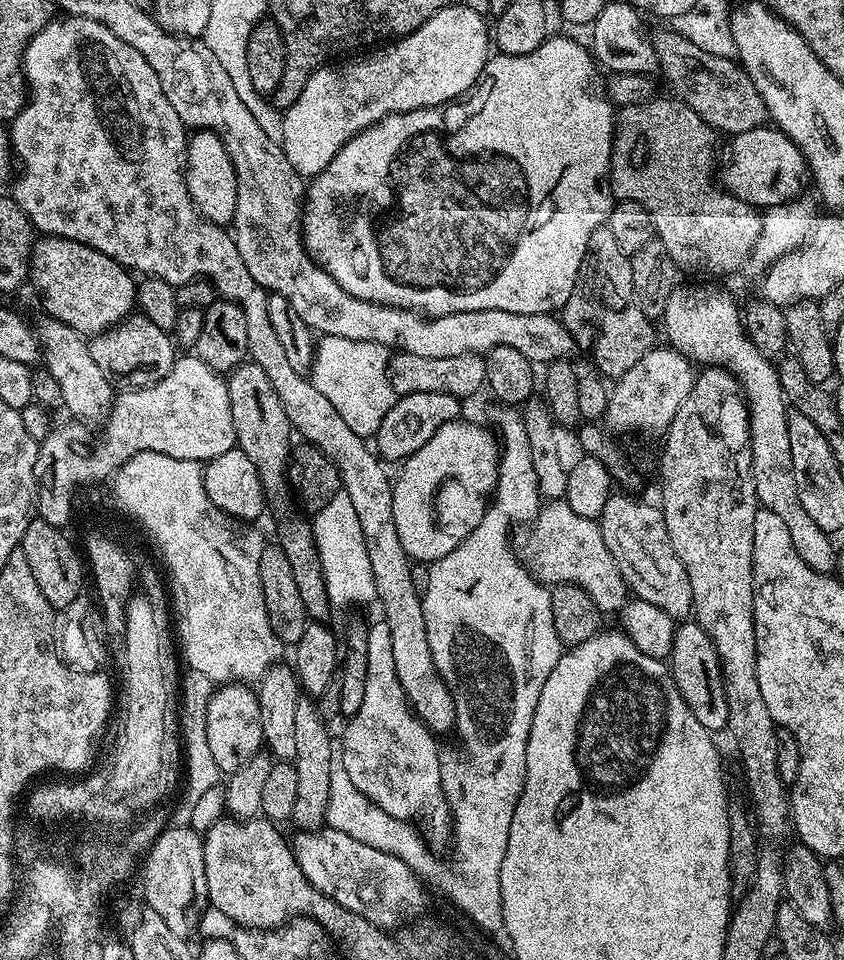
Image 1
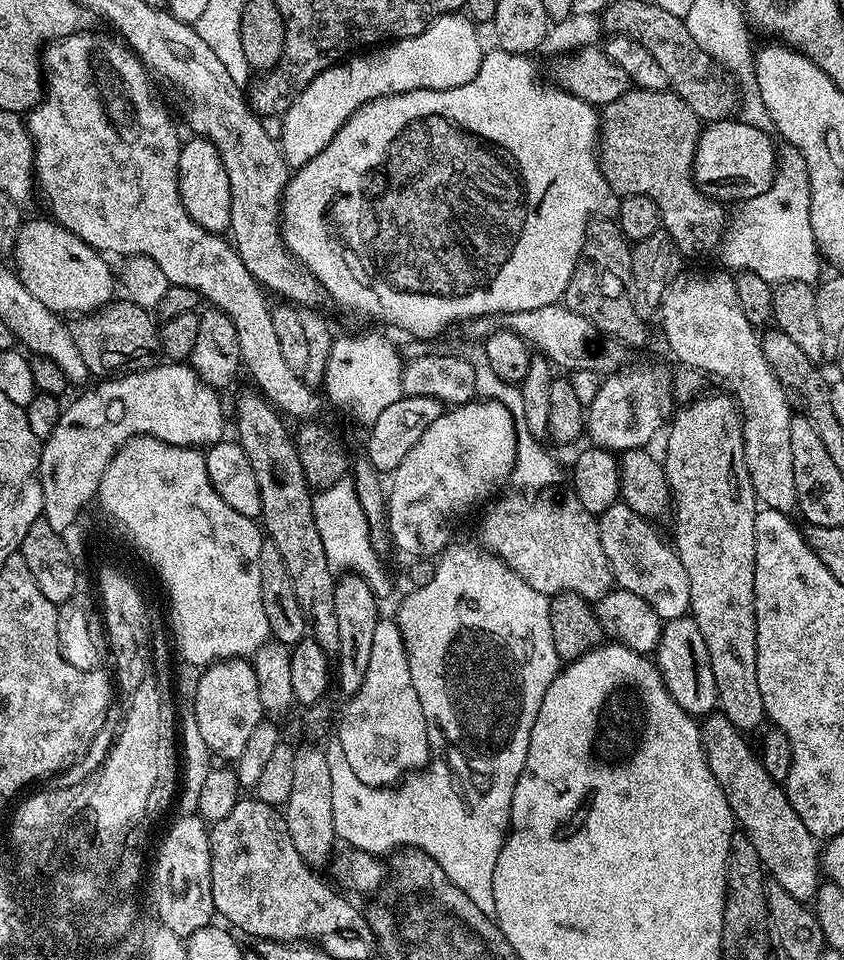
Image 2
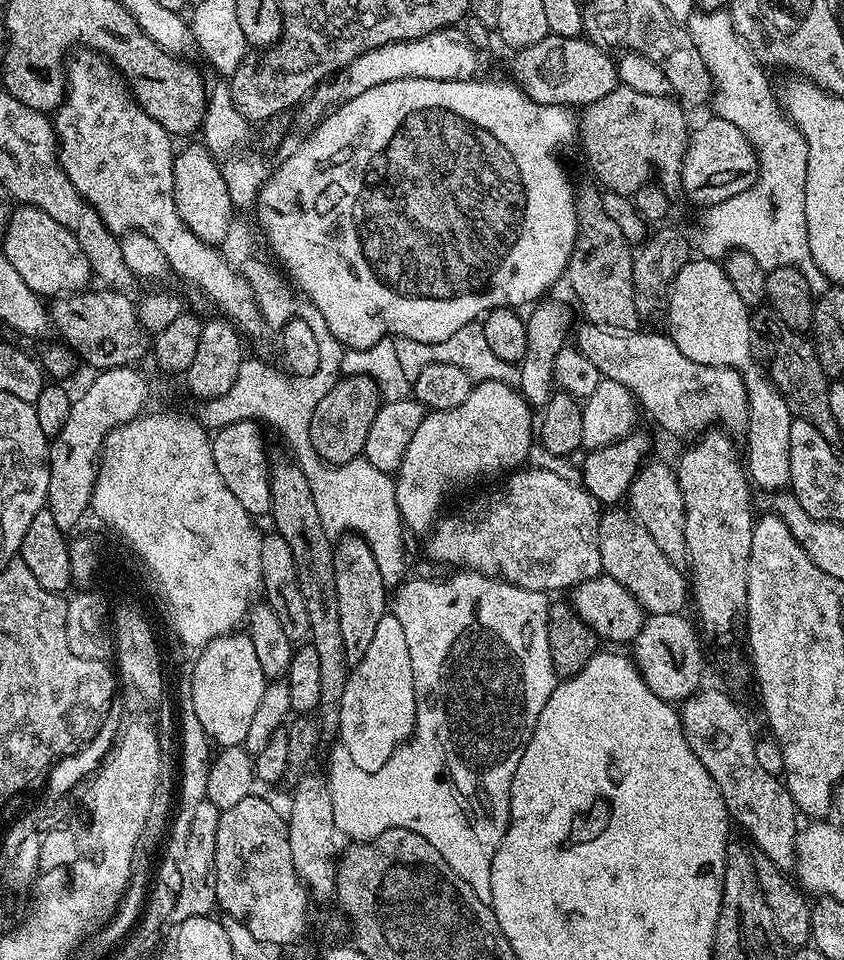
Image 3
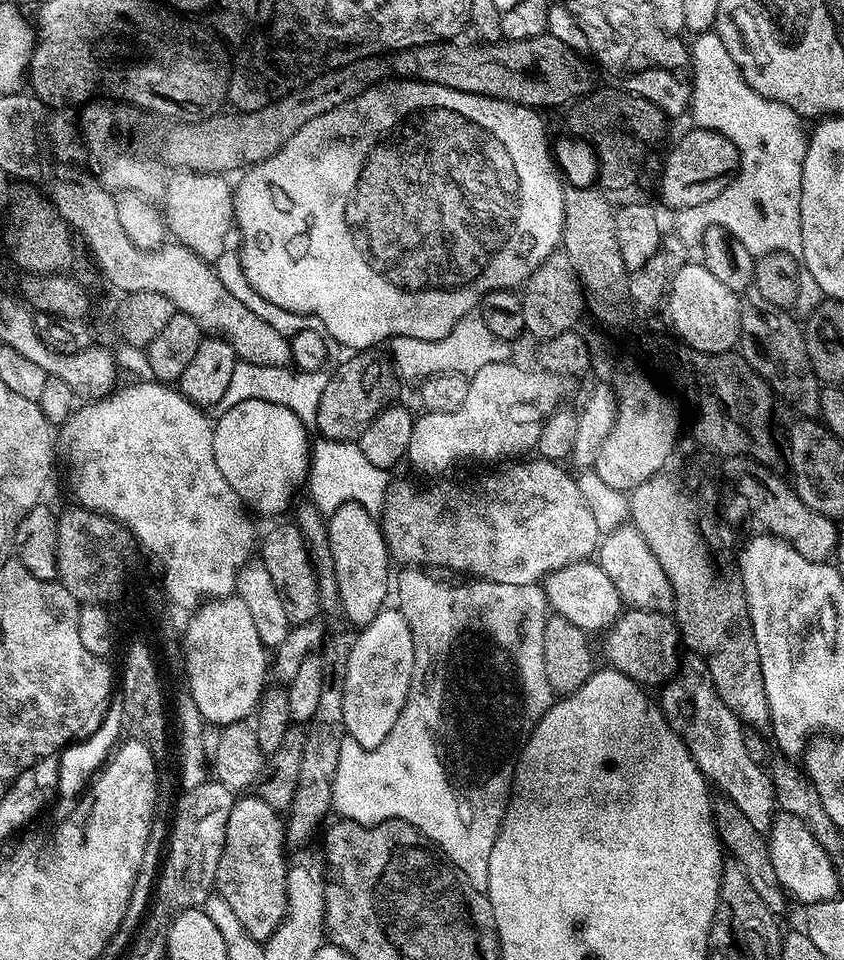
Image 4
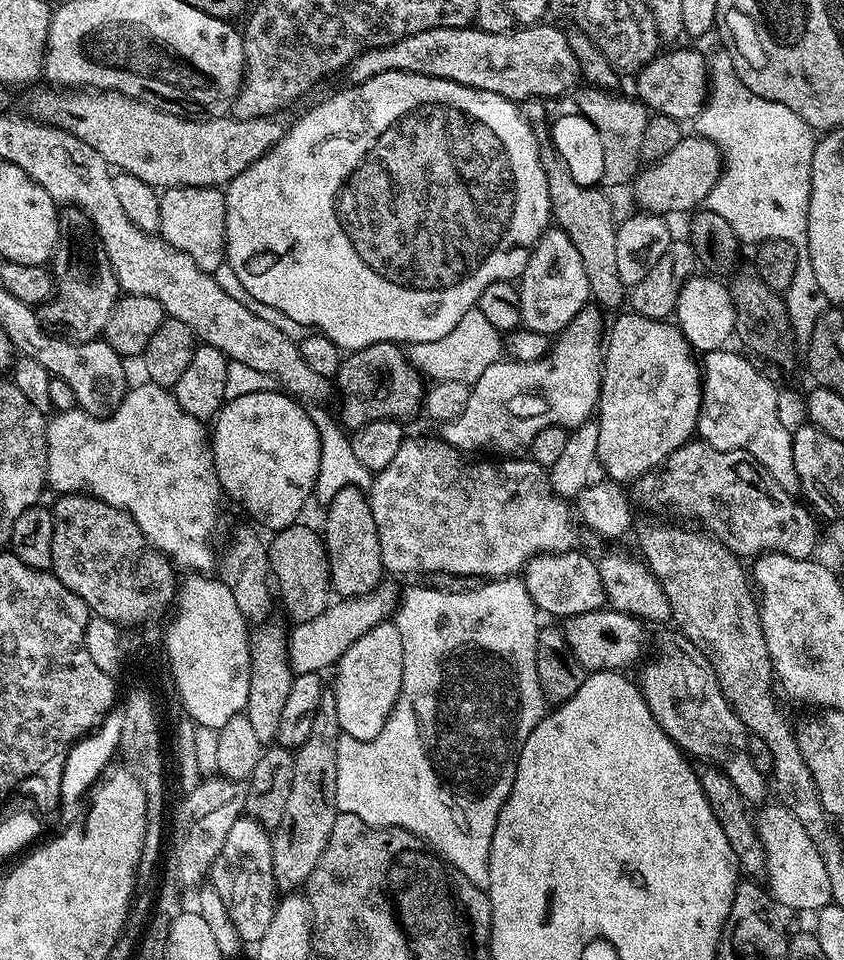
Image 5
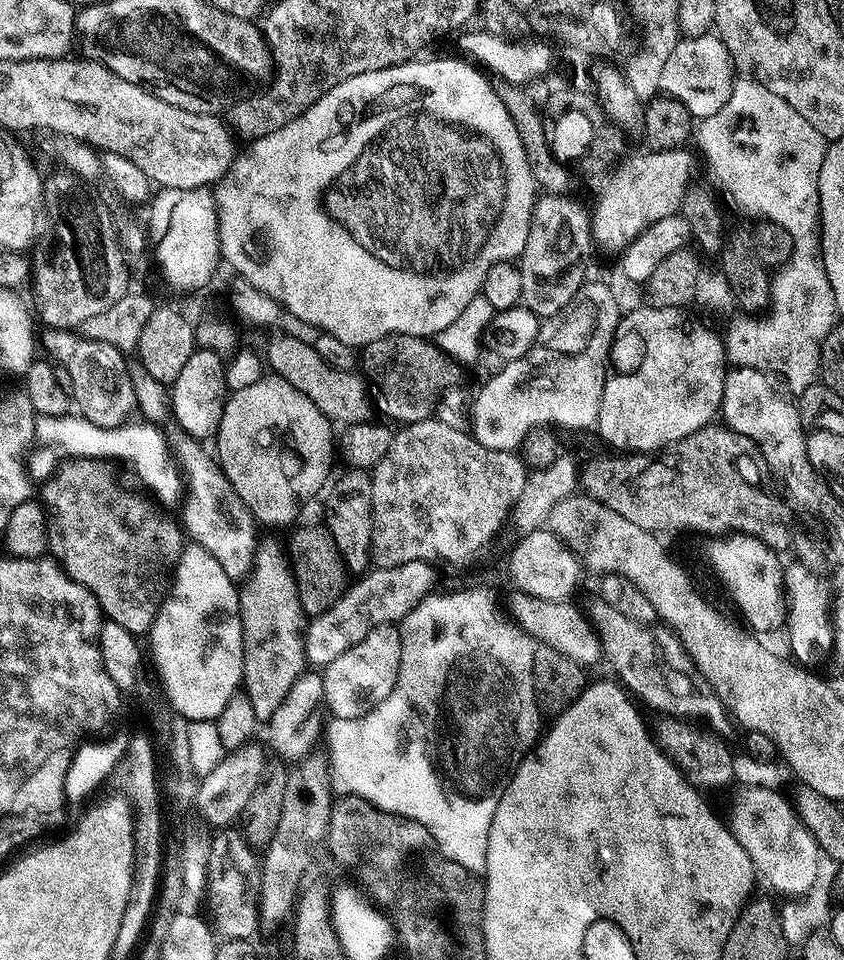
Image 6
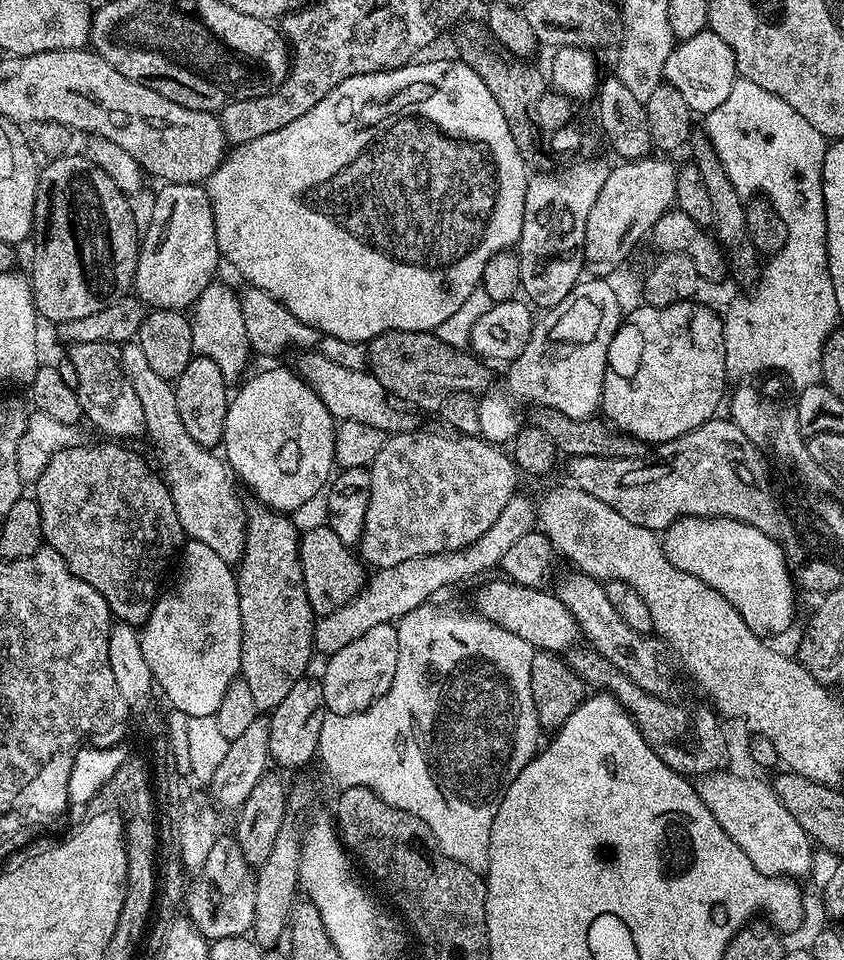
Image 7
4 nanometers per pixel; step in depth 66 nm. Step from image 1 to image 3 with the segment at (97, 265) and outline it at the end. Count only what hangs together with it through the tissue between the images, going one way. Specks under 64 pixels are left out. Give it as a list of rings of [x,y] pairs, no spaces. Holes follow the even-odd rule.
[[[20,206],[13,211],[2,238],[2,251],[10,258],[10,266],[22,274],[22,282],[41,298],[79,294],[89,287],[88,280],[93,279],[92,267],[82,246],[78,246],[78,238],[40,208]]]

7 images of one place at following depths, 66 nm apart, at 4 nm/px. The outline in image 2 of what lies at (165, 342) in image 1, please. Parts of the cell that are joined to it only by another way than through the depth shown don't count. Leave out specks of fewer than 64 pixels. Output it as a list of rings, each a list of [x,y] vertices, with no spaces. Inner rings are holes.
[[[126,298],[106,304],[97,312],[80,314],[71,321],[74,346],[82,354],[89,373],[96,378],[108,378],[113,374],[141,372],[157,363],[160,351],[160,330],[153,313]]]

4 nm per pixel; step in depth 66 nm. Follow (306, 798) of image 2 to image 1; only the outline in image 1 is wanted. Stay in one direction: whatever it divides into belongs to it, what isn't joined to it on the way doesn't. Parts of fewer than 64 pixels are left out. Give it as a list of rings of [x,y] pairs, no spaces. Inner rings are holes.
[[[301,698],[298,711],[294,717],[294,750],[295,766],[298,774],[298,799],[294,802],[294,814],[291,818],[293,825],[300,830],[311,830],[321,827],[328,815],[330,802],[330,758],[334,741],[328,733],[329,725],[320,716],[317,701],[312,698]]]

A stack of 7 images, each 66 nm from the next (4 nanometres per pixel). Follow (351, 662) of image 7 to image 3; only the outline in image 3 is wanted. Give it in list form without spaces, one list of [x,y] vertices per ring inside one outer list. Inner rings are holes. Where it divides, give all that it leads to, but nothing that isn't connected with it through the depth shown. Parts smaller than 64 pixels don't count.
[[[386,614],[374,629],[374,638],[362,662],[349,671],[346,690],[342,690],[338,737],[354,766],[377,772],[415,729],[416,699],[410,646],[406,646],[402,622],[398,622],[395,614]]]

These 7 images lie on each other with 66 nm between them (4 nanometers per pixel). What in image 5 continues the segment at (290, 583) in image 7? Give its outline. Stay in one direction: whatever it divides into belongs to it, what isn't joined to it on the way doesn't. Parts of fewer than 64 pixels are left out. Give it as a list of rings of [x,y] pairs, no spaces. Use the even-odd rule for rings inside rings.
[[[264,622],[251,629],[250,642],[250,698],[246,715],[250,727],[258,738],[261,746],[268,746],[276,740],[278,722],[282,719],[282,709],[286,707],[286,698],[290,694],[292,677],[294,675],[291,663],[288,661],[287,631],[280,629],[273,622]]]

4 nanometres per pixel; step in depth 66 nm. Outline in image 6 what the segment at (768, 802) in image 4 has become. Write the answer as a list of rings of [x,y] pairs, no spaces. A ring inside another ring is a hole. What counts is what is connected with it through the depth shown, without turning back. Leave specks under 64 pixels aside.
[[[593,600],[593,604],[586,608],[586,615],[600,635],[603,655],[616,667],[615,675],[619,683],[637,701],[642,700],[645,709],[648,707],[661,712],[661,717],[679,718],[685,722],[700,722],[696,720],[704,719],[709,724],[705,725],[713,733],[724,734],[728,724],[730,725],[730,717],[724,704],[716,697],[715,692],[705,690],[698,683],[697,677],[692,673],[692,659],[676,635],[663,630],[664,632],[655,636],[651,627],[630,622],[630,618],[618,614],[618,610],[614,610],[614,606],[610,606],[604,600]]]

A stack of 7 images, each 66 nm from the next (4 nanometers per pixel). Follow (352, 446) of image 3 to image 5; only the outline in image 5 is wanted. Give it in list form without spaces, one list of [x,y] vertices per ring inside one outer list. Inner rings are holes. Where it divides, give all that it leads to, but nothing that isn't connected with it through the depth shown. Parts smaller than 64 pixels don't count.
[[[391,340],[347,353],[340,361],[334,384],[340,387],[340,396],[344,399],[338,420],[348,430],[355,430],[378,418],[405,418],[411,414],[412,408],[421,407],[426,391],[425,381],[413,368],[405,349]]]

